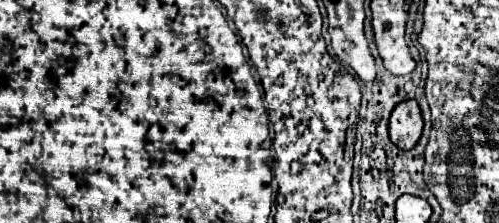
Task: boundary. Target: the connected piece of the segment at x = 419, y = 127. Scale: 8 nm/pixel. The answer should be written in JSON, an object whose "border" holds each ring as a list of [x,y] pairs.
{"border":[[[401,101],[389,117],[389,139],[399,149],[411,149],[423,131],[423,117],[417,101]]]}

